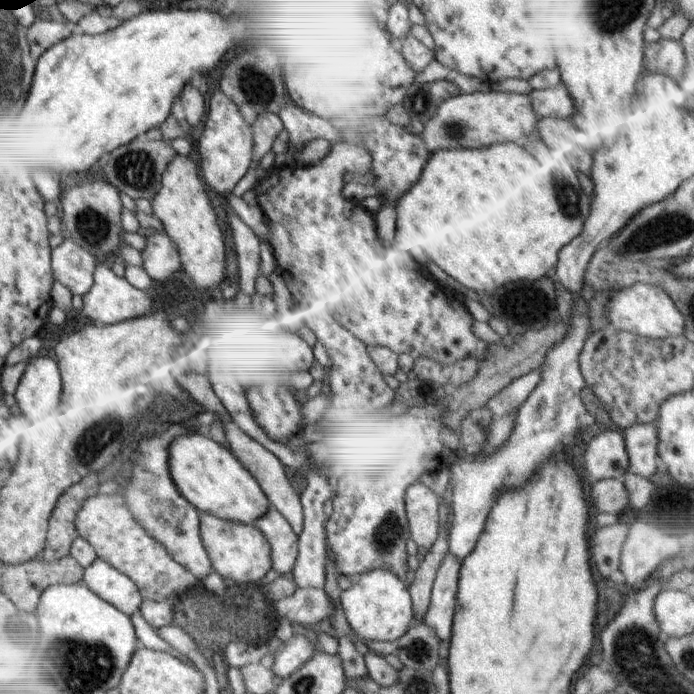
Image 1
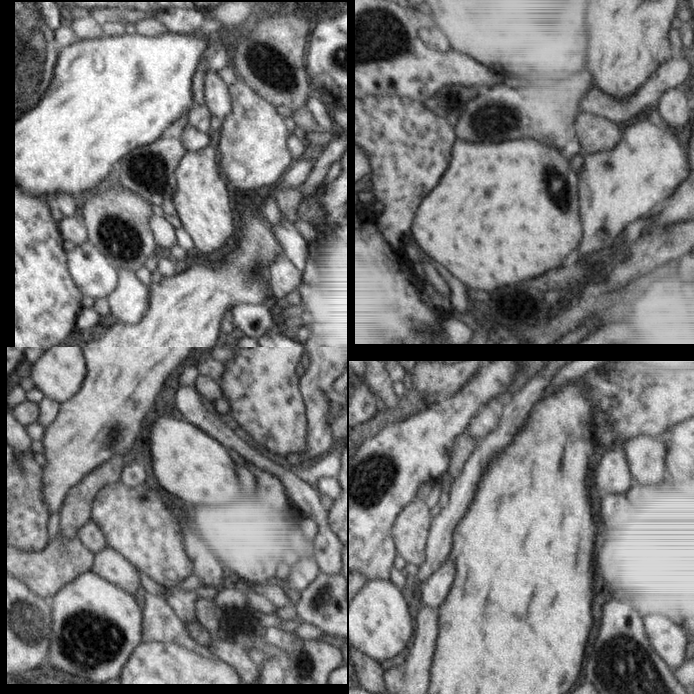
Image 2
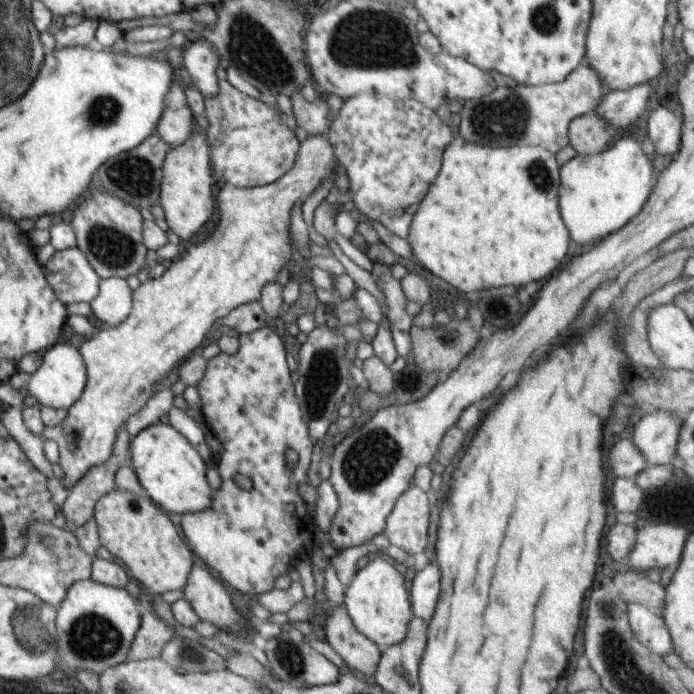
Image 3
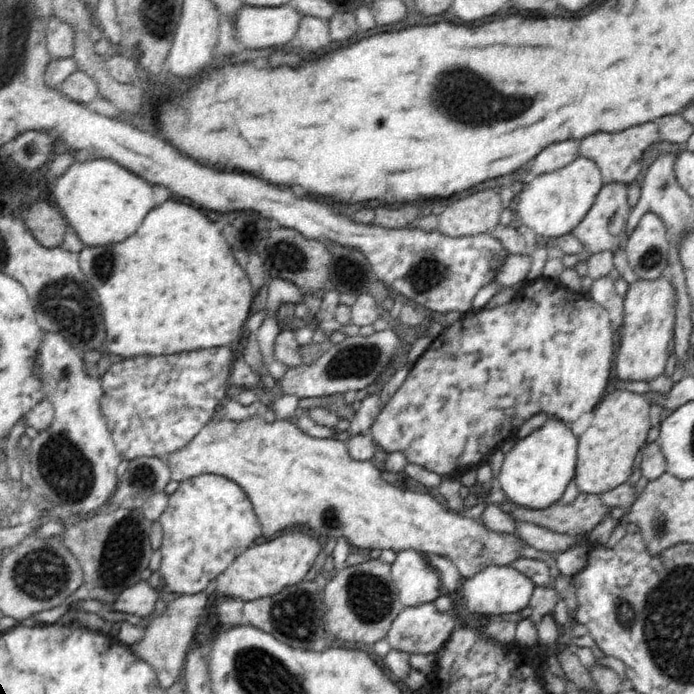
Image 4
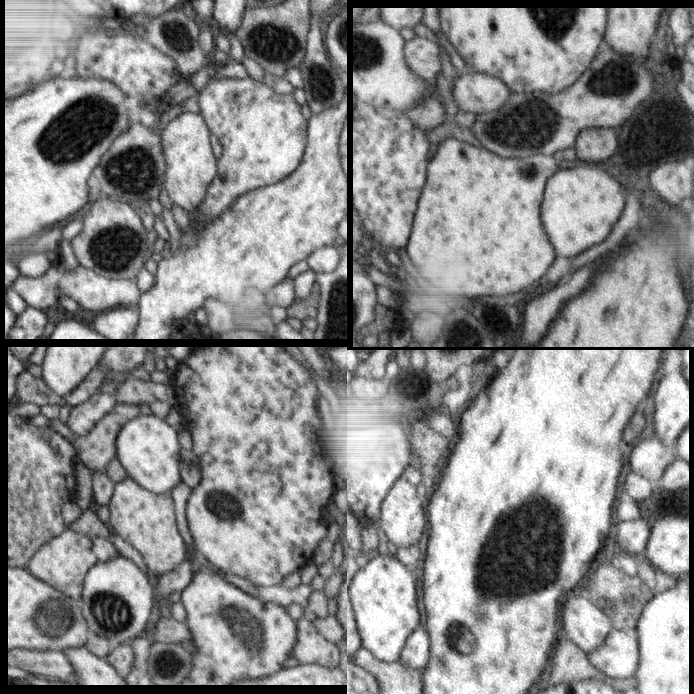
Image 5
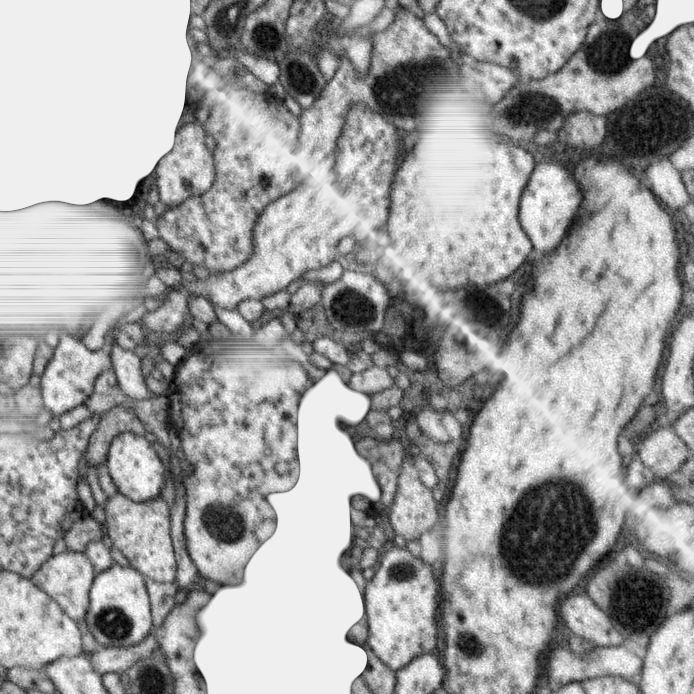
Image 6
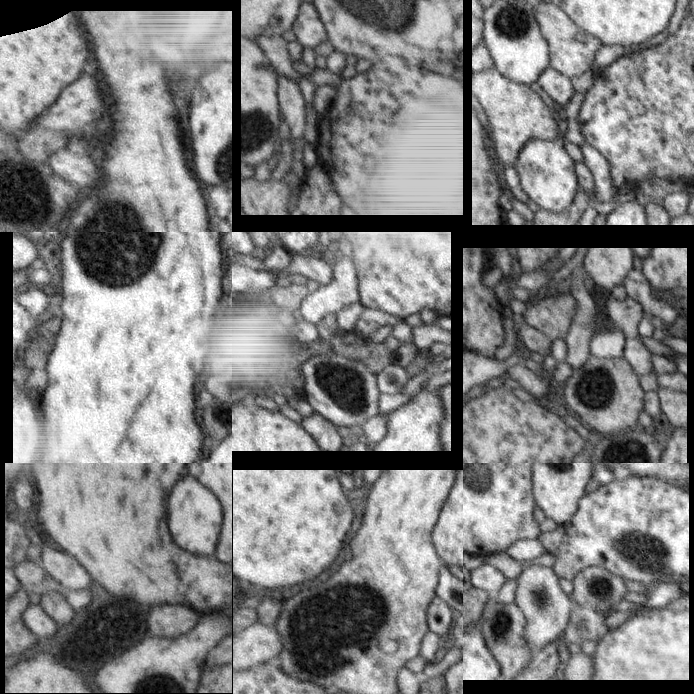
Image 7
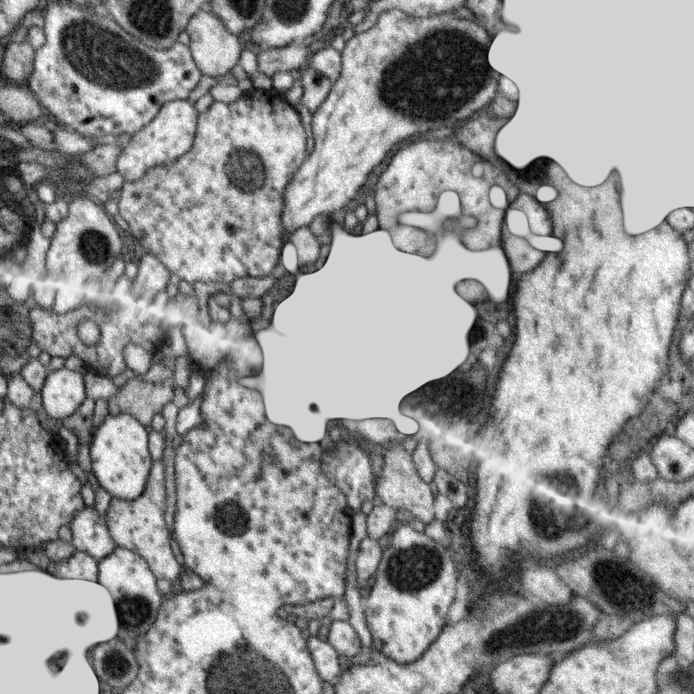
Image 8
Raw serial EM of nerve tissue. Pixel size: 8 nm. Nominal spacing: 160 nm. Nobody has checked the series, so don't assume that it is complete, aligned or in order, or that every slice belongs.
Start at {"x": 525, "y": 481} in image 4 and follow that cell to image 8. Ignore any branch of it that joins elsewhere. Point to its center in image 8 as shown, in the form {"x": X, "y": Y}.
{"x": 120, "y": 450}

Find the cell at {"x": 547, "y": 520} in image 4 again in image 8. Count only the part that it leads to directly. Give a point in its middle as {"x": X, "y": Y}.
{"x": 143, "y": 400}

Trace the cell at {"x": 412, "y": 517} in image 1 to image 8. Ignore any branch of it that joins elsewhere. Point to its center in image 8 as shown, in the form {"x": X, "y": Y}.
{"x": 399, "y": 485}

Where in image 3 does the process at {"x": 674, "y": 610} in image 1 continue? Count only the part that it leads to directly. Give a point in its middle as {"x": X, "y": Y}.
{"x": 648, "y": 626}

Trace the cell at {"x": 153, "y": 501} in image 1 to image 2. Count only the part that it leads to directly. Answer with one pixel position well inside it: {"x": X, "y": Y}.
{"x": 208, "y": 567}

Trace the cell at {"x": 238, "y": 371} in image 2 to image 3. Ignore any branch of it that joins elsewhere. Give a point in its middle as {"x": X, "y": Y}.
{"x": 251, "y": 538}

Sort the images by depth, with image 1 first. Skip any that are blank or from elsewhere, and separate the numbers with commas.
1, 2, 3, 4, 5, 6, 7, 8

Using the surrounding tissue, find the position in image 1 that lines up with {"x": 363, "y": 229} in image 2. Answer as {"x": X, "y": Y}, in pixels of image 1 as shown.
{"x": 348, "y": 237}

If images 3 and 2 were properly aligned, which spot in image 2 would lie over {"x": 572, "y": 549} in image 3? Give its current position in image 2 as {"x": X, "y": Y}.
{"x": 574, "y": 563}

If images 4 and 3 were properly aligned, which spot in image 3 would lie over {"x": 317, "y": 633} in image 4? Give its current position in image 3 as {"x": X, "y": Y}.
{"x": 106, "y": 190}

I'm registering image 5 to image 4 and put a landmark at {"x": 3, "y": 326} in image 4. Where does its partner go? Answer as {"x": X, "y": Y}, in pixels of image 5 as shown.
{"x": 528, "y": 58}

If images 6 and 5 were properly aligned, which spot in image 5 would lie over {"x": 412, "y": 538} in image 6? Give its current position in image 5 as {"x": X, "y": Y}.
{"x": 400, "y": 535}

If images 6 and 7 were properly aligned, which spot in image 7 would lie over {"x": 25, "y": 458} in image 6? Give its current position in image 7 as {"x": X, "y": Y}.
{"x": 646, "y": 153}

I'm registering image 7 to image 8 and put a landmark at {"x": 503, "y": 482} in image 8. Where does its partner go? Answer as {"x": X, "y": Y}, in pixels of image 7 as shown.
{"x": 183, "y": 253}

